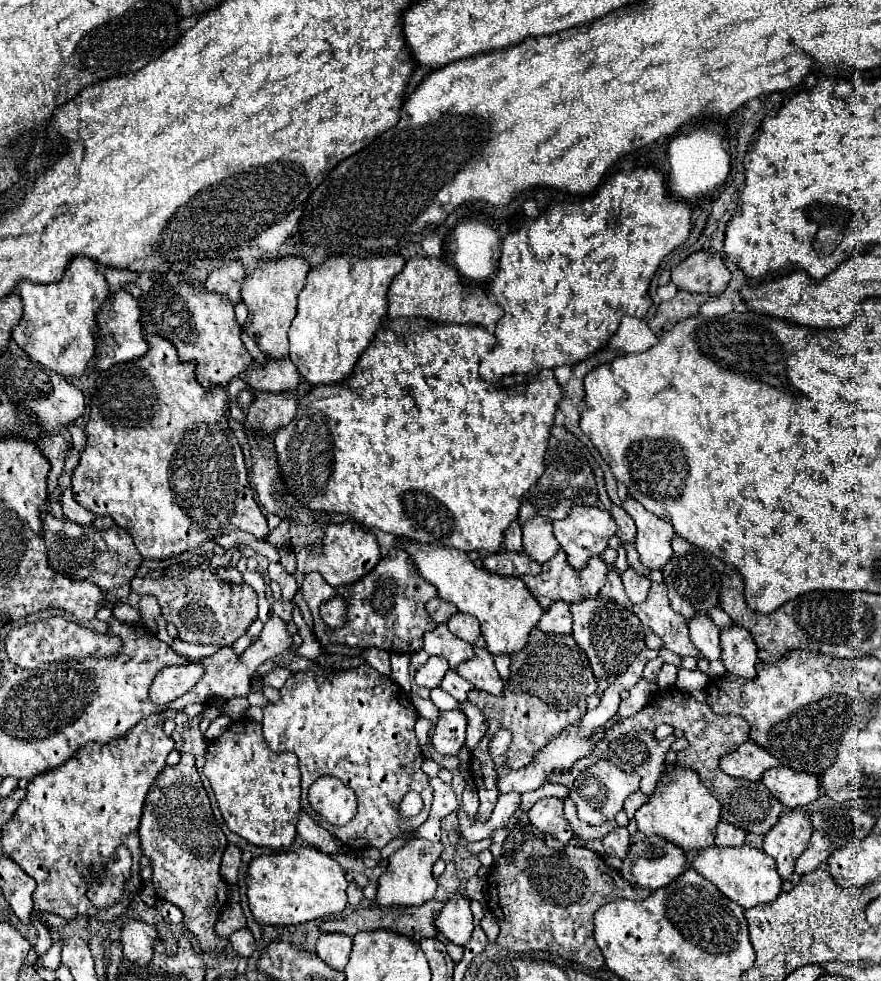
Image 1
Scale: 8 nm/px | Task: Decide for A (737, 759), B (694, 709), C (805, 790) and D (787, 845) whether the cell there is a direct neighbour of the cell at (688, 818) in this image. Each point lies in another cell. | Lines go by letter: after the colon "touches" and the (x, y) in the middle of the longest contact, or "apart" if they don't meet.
A: apart
B: touches (704, 785)
C: apart
D: apart

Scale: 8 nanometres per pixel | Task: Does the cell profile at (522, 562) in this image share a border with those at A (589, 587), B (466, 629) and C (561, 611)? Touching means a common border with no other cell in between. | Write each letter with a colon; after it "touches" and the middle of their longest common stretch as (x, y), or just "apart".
A: touches (528, 575)
B: apart
C: apart

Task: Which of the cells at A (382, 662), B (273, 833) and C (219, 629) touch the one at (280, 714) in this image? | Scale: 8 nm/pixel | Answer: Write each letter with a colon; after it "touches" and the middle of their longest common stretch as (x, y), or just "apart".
A: touches (377, 670)
B: touches (290, 753)
C: apart

